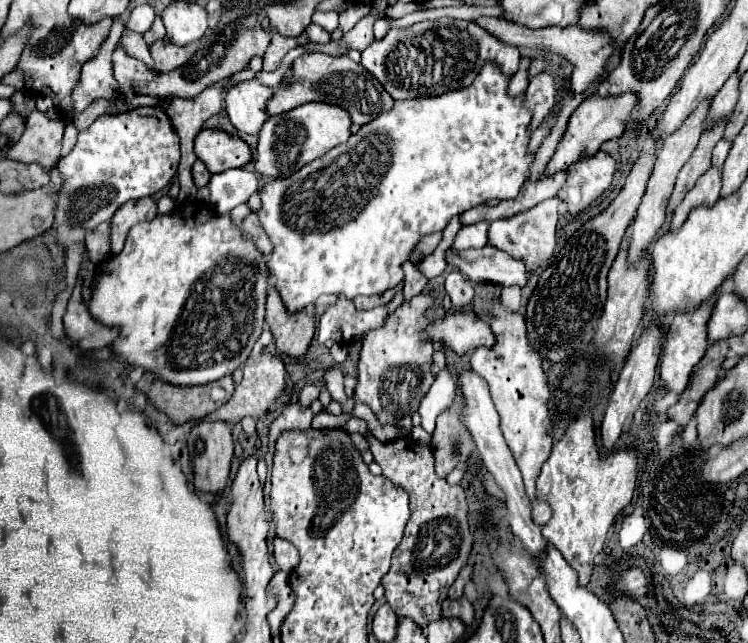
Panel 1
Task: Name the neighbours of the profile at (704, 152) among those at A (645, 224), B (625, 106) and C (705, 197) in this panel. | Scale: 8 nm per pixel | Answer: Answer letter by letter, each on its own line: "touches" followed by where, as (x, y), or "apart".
A: touches (680, 170)
B: apart
C: touches (690, 188)

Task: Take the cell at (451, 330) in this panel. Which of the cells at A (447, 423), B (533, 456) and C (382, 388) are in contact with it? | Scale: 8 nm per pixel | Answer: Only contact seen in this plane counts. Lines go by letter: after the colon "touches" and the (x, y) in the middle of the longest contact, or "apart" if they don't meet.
A: apart
B: touches (486, 346)
C: touches (431, 341)

